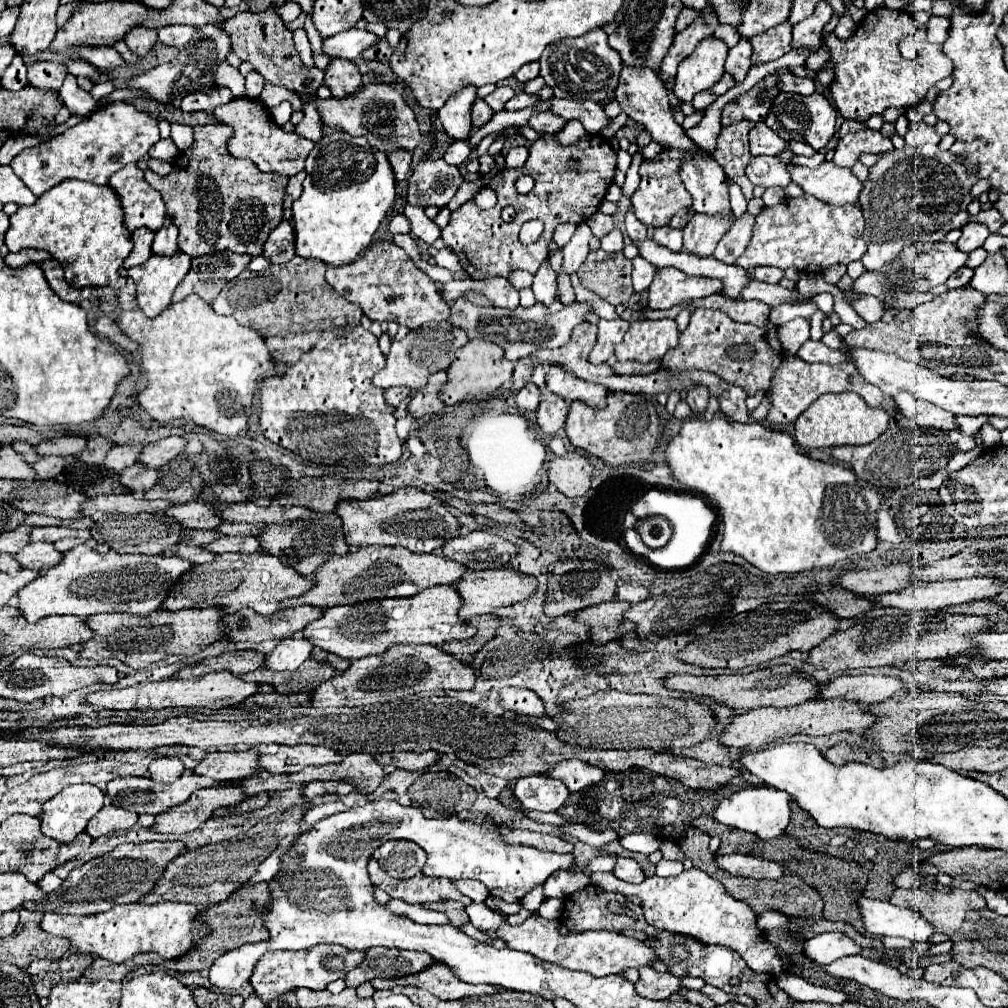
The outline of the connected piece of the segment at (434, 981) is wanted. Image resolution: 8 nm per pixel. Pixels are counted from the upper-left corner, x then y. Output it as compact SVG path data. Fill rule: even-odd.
M436 962L430 968L426 968L420 974L414 976L406 976L406 978L398 978L398 980L374 980L372 982L376 990L384 990L384 988L394 988L394 986L416 986L416 988L424 988L430 994L434 994L440 1000L458 1000L464 996L480 996L480 994L490 994L490 992L500 992L504 988L498 986L472 986L466 984L462 980L458 980L450 968L446 968L444 964Z

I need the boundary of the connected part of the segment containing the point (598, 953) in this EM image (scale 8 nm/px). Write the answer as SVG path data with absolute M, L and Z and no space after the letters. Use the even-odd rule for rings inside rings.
M532 914L526 922L518 926L510 926L508 922L500 924L498 932L486 932L490 938L500 938L506 942L508 948L528 952L540 960L570 968L570 970L580 970L588 972L596 978L608 976L608 974L624 974L628 968L640 968L640 966L652 966L660 958L656 952L646 946L644 942L636 938L628 938L624 934L616 932L576 932L576 938L560 936L558 934L558 920L544 920L538 914Z

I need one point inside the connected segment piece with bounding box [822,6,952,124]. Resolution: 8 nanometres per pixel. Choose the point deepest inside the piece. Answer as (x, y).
(870, 75)

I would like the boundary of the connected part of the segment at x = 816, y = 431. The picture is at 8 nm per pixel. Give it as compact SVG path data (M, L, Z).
M854 392L824 394L820 396L796 422L794 438L802 448L832 448L844 444L868 444L874 442L888 428L888 414L882 408L868 408L864 400Z

